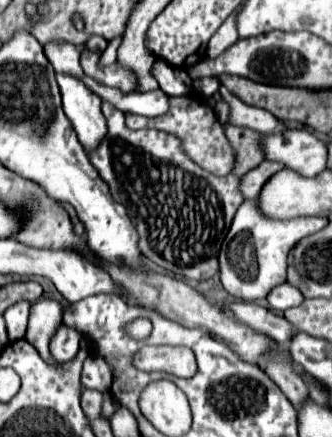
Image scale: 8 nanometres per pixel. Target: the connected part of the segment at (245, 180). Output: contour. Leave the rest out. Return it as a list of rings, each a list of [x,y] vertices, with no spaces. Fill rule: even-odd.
[[[261,162],[257,168],[249,170],[247,174],[241,176],[239,182],[239,190],[243,194],[245,200],[255,200],[259,190],[263,188],[263,184],[267,182],[267,178],[271,178],[275,172],[279,172],[283,166],[281,164],[273,164],[273,162]]]

